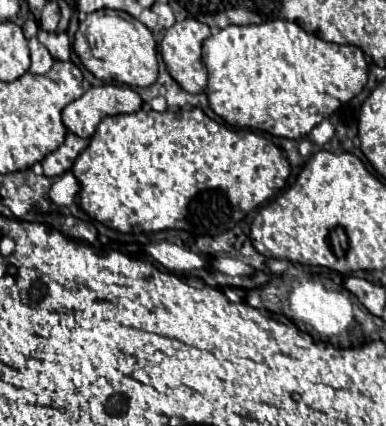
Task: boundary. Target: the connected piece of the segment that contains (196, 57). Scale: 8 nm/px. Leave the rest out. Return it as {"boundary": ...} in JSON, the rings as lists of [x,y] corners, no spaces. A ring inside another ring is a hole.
{"boundary":[[[186,18],[182,22],[176,22],[172,28],[168,28],[162,38],[162,44],[160,44],[160,52],[162,52],[162,58],[168,66],[170,76],[190,94],[204,92],[204,88],[208,84],[208,72],[206,72],[206,66],[202,64],[202,54],[200,54],[200,48],[202,48],[200,44],[208,36],[210,36],[208,26],[204,26],[202,22],[198,22],[194,18]]]}

